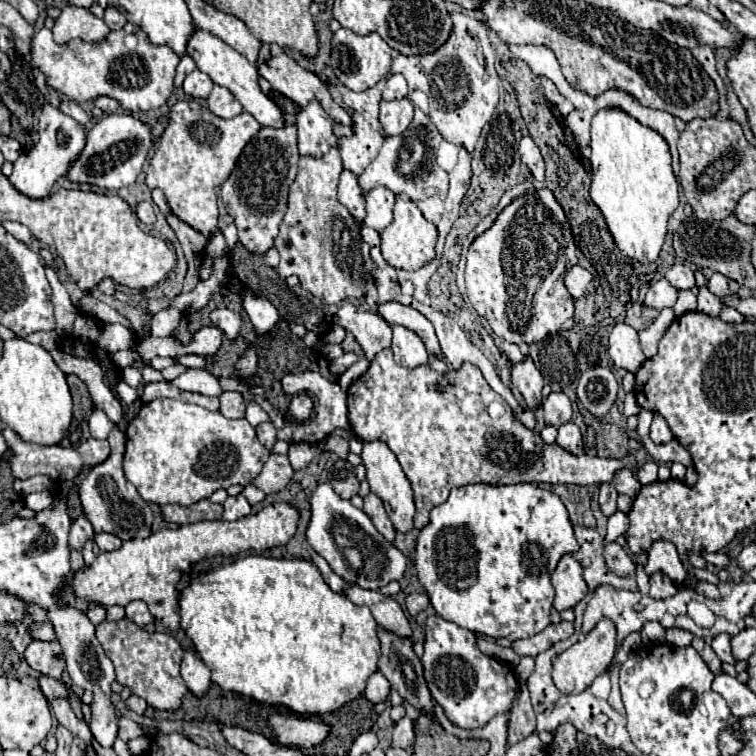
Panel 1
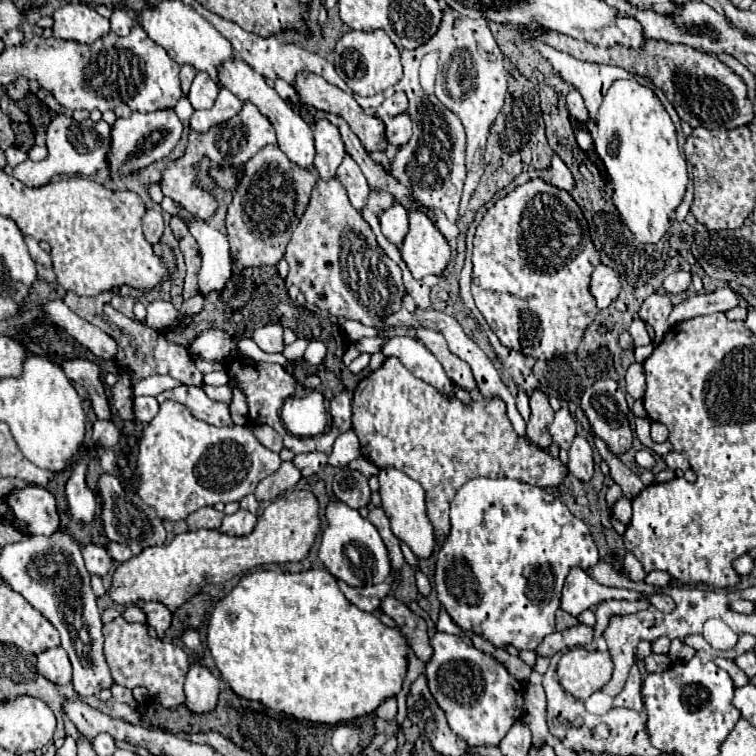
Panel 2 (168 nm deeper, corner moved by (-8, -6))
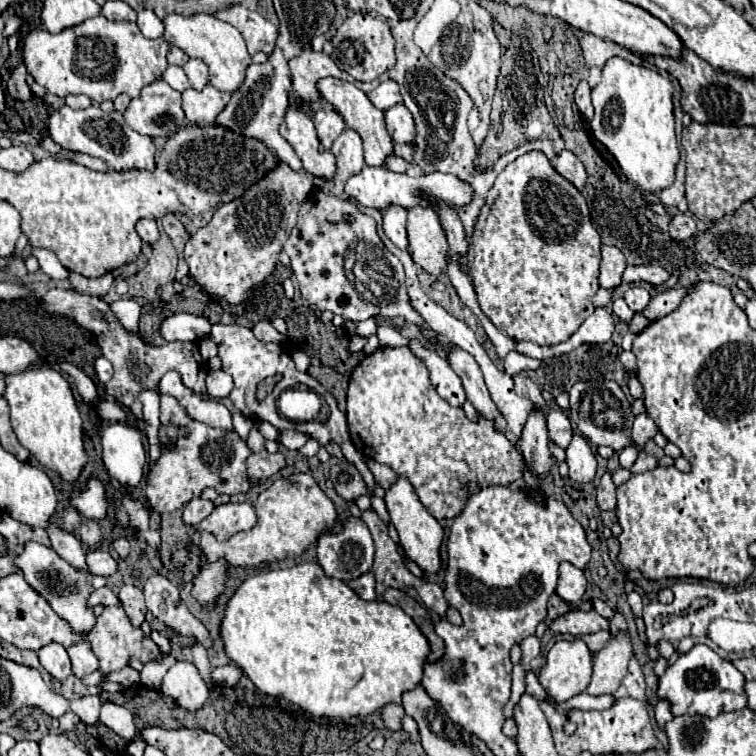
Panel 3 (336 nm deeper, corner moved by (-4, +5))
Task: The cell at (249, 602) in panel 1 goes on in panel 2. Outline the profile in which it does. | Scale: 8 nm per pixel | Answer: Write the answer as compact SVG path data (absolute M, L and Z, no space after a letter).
M256 569L238 581L238 585L224 597L220 599L210 617L208 617L208 649L214 657L214 663L218 671L222 673L222 679L232 687L232 691L244 699L260 701L264 707L270 707L274 711L282 711L286 715L294 715L296 719L306 719L312 723L326 723L326 725L336 725L340 721L352 721L356 717L372 713L380 701L386 697L394 697L402 689L402 681L406 675L406 657L408 657L408 643L400 629L390 629L382 625L382 621L374 613L360 611L356 605L352 605L338 589L336 577L330 575L326 569L310 569L302 573L276 573L270 569Z

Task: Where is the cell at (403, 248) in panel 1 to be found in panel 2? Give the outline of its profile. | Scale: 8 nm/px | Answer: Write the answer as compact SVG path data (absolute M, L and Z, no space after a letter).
M408 209L410 229L400 247L400 255L412 275L422 279L430 273L440 275L450 261L450 245L420 209Z

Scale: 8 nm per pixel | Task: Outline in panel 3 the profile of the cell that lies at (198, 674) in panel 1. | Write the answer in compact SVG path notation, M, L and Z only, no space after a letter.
M176 662L160 684L160 694L174 698L182 708L194 712L208 700L208 686L192 662Z

